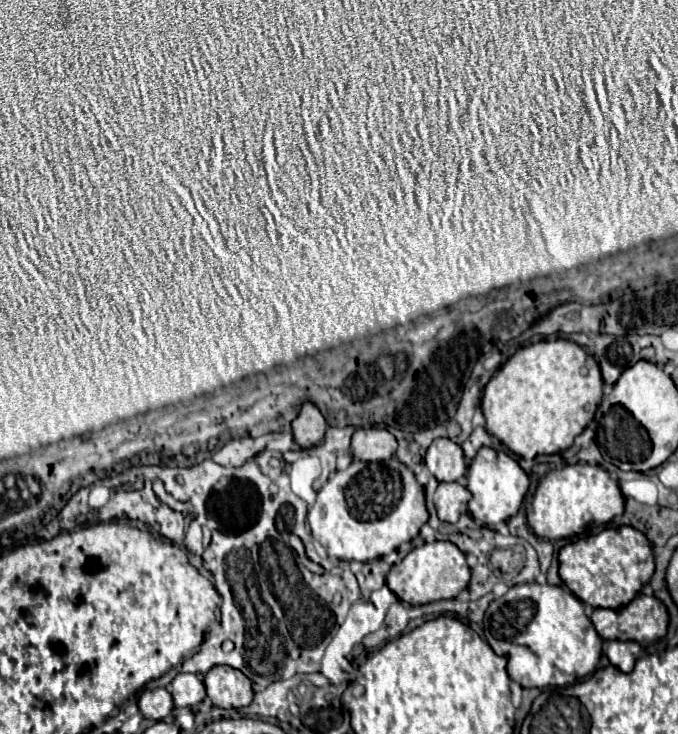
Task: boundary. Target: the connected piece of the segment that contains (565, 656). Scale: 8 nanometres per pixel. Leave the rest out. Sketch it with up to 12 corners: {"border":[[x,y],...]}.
{"border":[[516,584],[484,638],[524,688],[596,670],[602,638],[566,586]]}

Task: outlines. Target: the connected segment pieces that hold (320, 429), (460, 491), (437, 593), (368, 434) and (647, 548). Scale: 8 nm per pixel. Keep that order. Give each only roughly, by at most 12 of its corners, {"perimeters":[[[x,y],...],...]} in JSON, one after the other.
{"perimeters":[[[312,402],[292,422],[294,442],[304,450],[324,440],[326,424]],[[440,482],[434,494],[438,518],[456,522],[472,494],[458,482]],[[452,542],[414,548],[386,576],[406,604],[456,598],[470,582]],[[358,428],[352,436],[352,458],[388,460],[396,438],[388,430]],[[606,528],[560,550],[592,608],[632,602],[654,574],[648,538]]]}

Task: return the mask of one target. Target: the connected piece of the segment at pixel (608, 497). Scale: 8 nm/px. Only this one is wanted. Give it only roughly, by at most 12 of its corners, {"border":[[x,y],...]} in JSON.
{"border":[[598,466],[552,470],[527,522],[546,540],[582,534],[624,512]]}

